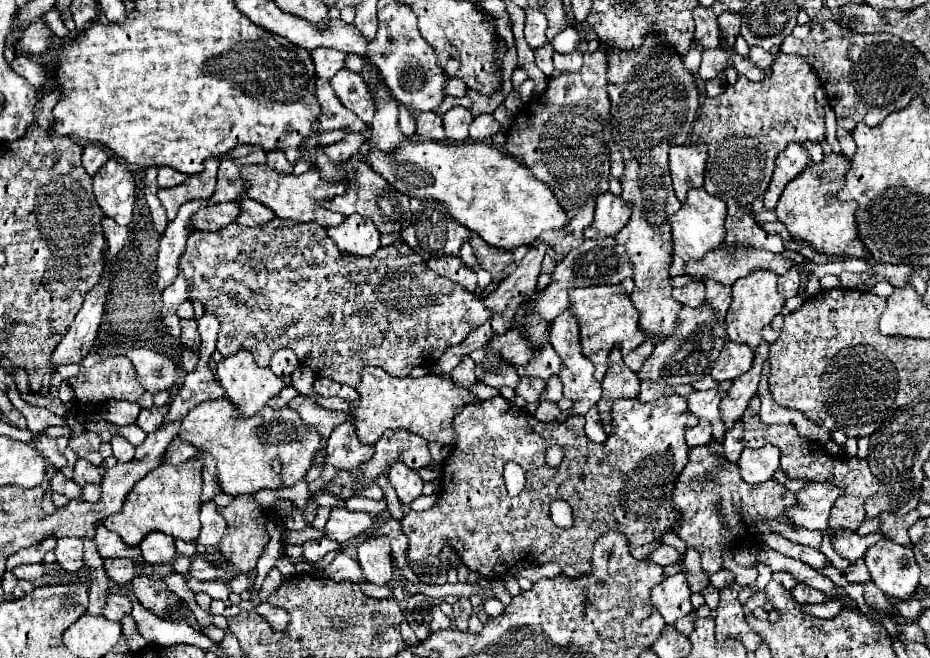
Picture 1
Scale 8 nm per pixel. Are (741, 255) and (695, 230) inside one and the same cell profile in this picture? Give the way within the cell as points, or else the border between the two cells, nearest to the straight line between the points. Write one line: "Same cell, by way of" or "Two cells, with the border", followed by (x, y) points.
Two cells, with the border (684, 275), (686, 262), (704, 258), (710, 250), (716, 249), (724, 241)

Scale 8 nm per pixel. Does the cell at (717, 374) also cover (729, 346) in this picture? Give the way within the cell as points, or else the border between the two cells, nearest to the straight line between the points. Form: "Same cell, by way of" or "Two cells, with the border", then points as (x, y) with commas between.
Same cell, by way of (720, 375), (735, 360)

